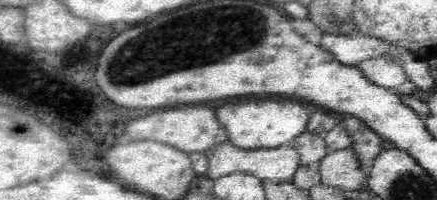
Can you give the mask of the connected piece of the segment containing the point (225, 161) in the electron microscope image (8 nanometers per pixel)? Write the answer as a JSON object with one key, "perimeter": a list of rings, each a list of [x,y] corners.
{"perimeter":[[[228,139],[212,145],[204,152],[209,161],[209,168],[206,173],[209,183],[223,174],[234,173],[235,170],[245,170],[246,173],[257,174],[263,180],[268,178],[272,181],[286,182],[292,180],[301,167],[301,154],[290,142],[270,149],[263,147],[244,149]]]}

